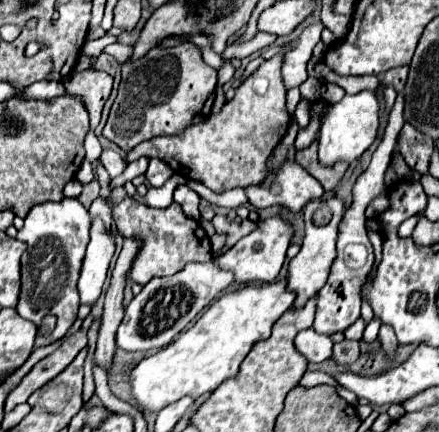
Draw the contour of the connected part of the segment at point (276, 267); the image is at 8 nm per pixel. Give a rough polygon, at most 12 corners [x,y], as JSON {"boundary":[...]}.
{"boundary":[[261,220],[213,262],[235,284],[273,282],[293,230]]}

